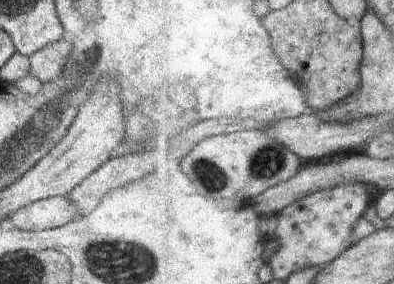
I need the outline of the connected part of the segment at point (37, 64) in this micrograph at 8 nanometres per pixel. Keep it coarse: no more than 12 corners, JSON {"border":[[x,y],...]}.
{"border":[[64,37],[30,58],[30,75],[56,82],[73,43]]}

